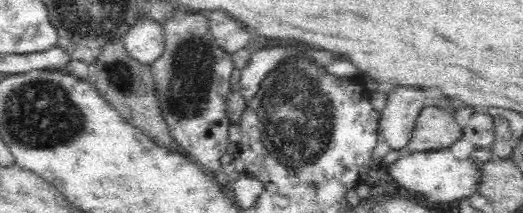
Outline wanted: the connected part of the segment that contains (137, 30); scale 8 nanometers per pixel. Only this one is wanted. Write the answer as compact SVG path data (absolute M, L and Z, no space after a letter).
M154 19L133 22L122 39L129 56L141 64L152 64L165 49L164 28Z

